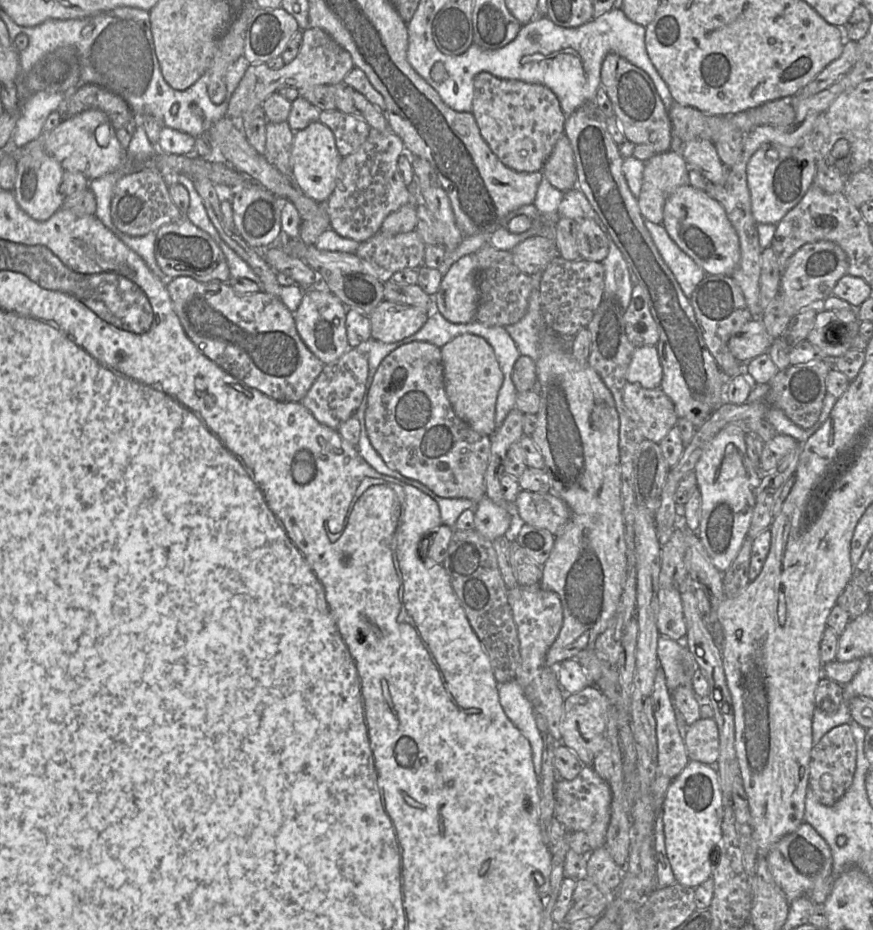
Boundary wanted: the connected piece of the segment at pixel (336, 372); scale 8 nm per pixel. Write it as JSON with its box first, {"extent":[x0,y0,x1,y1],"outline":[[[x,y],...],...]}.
{"extent":[301,348,368,430],"outline":[[[349,348],[339,359],[324,365],[301,403],[323,425],[337,430],[339,426],[355,414],[360,406],[368,378],[367,355]]]}

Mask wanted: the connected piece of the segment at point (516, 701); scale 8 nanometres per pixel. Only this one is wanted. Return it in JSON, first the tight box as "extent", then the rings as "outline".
{"extent":[497,680,544,782],"outline":[[[515,680],[500,684],[497,682],[497,689],[503,712],[530,743],[534,771],[539,782],[544,744],[542,733],[534,719],[533,707]]]}

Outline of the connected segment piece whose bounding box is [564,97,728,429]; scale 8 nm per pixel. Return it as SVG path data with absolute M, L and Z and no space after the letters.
M596 97L579 106L567 116L564 133L570 140L574 152L577 170L577 188L580 189L605 225L611 239L619 248L625 261L635 275L639 284L647 292L647 301L652 317L657 325L659 340L656 344L659 361L662 367L660 388L671 399L678 418L688 419L697 429L721 405L727 403L728 376L719 368L710 353L702 336L701 328L696 319L690 300L683 293L673 273L660 255L653 239L646 228L638 199L631 192L623 173L623 160L620 145L608 131L606 117L600 111Z

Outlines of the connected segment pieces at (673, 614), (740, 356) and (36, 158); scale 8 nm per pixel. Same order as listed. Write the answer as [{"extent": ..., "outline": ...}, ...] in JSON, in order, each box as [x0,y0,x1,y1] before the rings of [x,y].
[{"extent":[657,586,687,641],"outline":[[[676,586],[659,587],[657,628],[660,635],[674,641],[683,641],[687,628],[680,592]]]},{"extent":[728,318,773,363],"outline":[[[753,318],[731,336],[728,348],[738,361],[747,363],[757,356],[767,353],[773,341],[761,318]]]},{"extent":[13,148,64,221],"outline":[[[34,148],[29,155],[16,159],[16,163],[17,176],[13,192],[19,207],[36,221],[48,220],[64,204],[64,196],[60,191],[64,169],[39,148]]]}]

